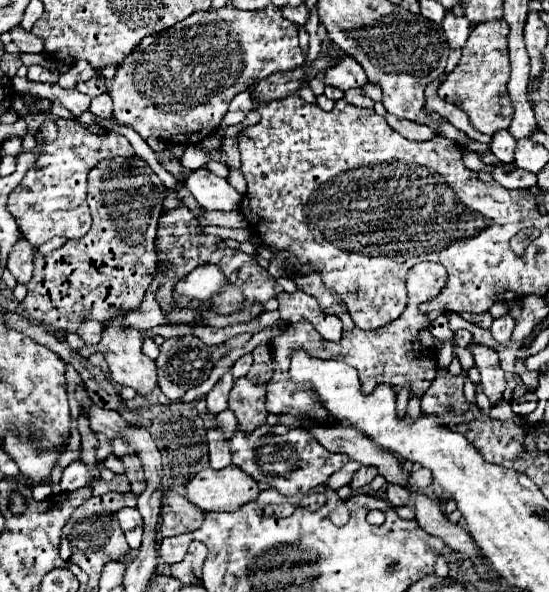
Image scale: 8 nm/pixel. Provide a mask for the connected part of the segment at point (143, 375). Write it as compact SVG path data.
M263 312L259 318L247 322L247 324L233 324L233 326L227 326L227 328L211 328L211 326L189 326L189 324L177 324L177 325L162 325L155 326L149 330L139 331L133 330L133 328L125 328L123 326L123 318L117 318L109 324L105 324L105 330L103 330L103 338L99 344L85 344L79 349L78 353L88 358L95 352L103 352L105 354L105 360L109 364L109 370L111 370L111 378L121 384L121 386L129 386L133 390L137 390L137 394L151 394L155 388L157 388L157 366L155 366L155 360L147 358L143 352L141 352L141 344L148 337L154 335L160 335L164 339L183 336L183 334L195 334L197 338L201 338L205 344L221 344L221 342L227 342L231 336L235 334L241 334L241 332L259 332L267 326L275 326L279 322L279 312Z

